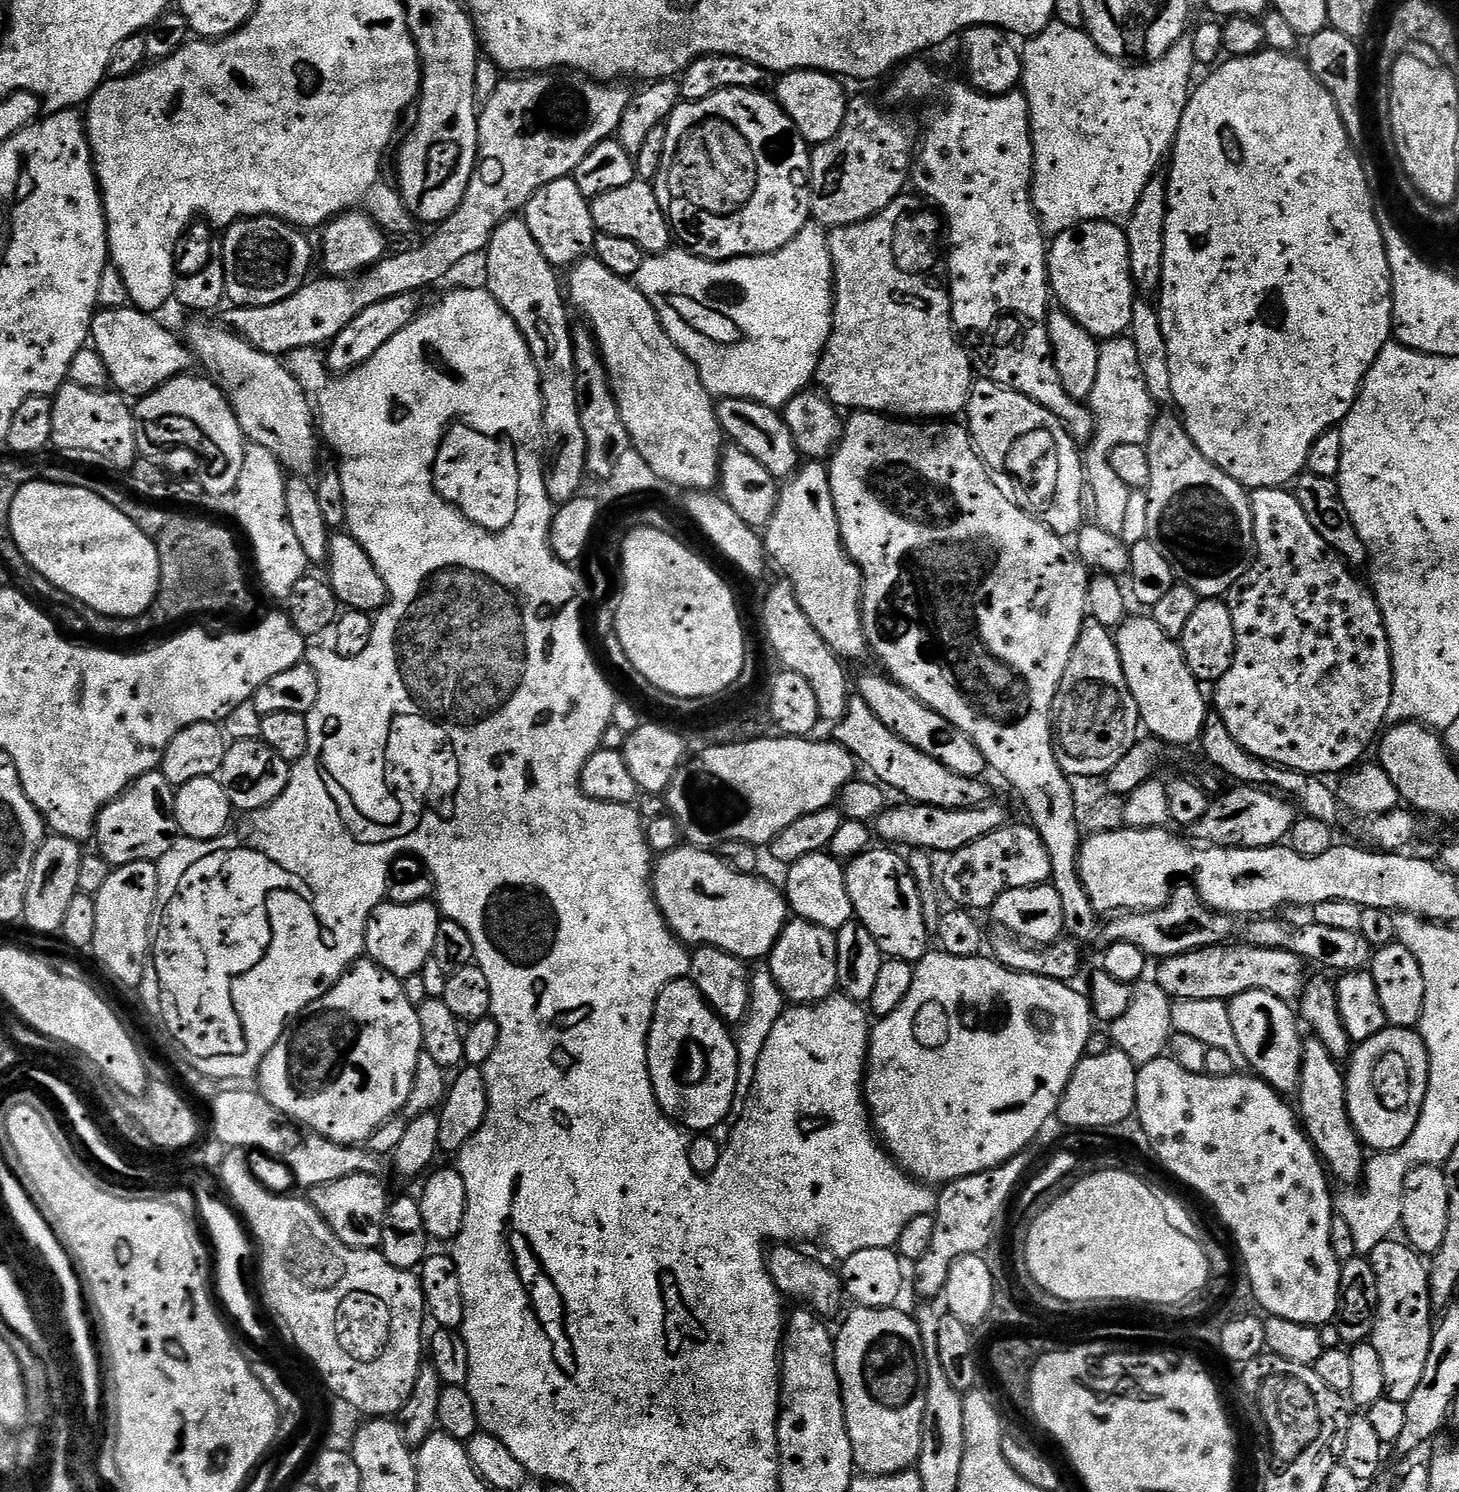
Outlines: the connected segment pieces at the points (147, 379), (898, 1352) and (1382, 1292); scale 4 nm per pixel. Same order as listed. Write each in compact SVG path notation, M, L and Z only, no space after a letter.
M119 306L117 308L107 308L97 311L92 318L92 331L90 333L91 347L95 348L96 353L102 358L102 362L106 362L106 370L108 371L108 379L111 387L117 393L123 394L125 397L143 398L148 396L156 388L161 388L164 384L168 384L175 376L183 376L189 371L188 368L194 364L194 357L191 348L179 335L176 336L168 328L163 328L156 321L155 315L141 312L135 306Z
M853 1307L848 1321L841 1326L840 1332L835 1333L836 1342L836 1369L840 1379L842 1390L842 1402L844 1403L844 1417L846 1418L846 1430L850 1434L850 1446L852 1447L852 1463L865 1476L893 1476L899 1472L909 1471L920 1457L922 1450L922 1430L924 1429L924 1415L926 1414L926 1386L928 1385L928 1367L924 1357L924 1343L922 1334L918 1330L915 1319L904 1312L899 1312L899 1307L891 1308L861 1308Z
M1389 1238L1378 1242L1370 1253L1374 1266L1374 1278L1378 1278L1378 1314L1376 1325L1372 1331L1370 1342L1374 1350L1378 1350L1378 1358L1382 1362L1382 1371L1386 1377L1385 1396L1394 1402L1410 1402L1414 1390L1418 1390L1418 1382L1422 1382L1422 1374L1426 1371L1426 1358L1430 1355L1430 1342L1434 1331L1434 1309L1432 1307L1432 1291L1428 1281L1429 1265L1425 1257L1417 1252L1411 1244L1403 1239Z

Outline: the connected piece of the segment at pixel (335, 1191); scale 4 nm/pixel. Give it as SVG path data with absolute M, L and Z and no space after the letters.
M361 1174L338 1178L338 1182L323 1184L311 1189L312 1205L322 1214L324 1221L338 1234L338 1238L351 1248L379 1249L382 1230L386 1222L386 1210L390 1195L376 1174Z

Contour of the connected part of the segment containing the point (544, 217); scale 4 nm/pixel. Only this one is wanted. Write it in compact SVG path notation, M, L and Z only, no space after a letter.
M575 179L555 180L539 188L530 198L528 205L523 208L522 218L526 226L530 226L530 234L534 234L534 242L538 242L538 250L542 250L546 262L550 262L557 270L571 269L573 264L580 263L595 249L598 233L594 226L592 206L589 197L584 196L582 190L578 190Z

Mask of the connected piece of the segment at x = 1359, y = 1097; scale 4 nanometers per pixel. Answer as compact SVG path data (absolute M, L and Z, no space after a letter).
M1389 1026L1359 1045L1348 1066L1348 1113L1360 1141L1376 1154L1400 1148L1418 1126L1428 1089L1428 1051L1419 1031Z

